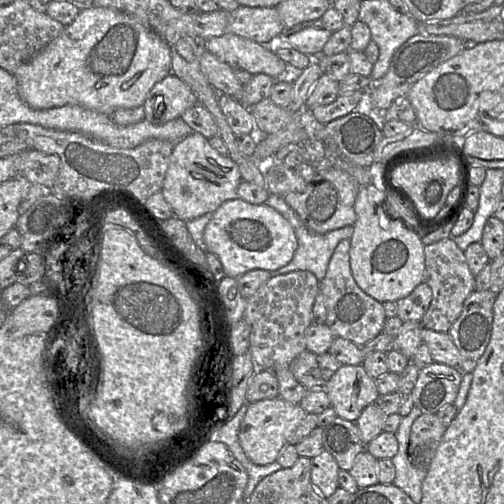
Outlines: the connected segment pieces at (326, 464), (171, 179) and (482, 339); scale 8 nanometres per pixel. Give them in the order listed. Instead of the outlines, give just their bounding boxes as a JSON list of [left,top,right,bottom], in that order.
[[311,450,340,498],[161,131,241,221],[448,289,496,373]]

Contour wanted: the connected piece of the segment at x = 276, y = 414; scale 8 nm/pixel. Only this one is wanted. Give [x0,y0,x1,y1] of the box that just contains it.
[239,396,305,465]

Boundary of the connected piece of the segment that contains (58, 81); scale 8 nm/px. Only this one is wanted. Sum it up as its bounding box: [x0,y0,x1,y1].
[14,5,171,114]

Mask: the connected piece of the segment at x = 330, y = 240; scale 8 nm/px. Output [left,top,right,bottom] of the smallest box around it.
[265,194,353,282]

